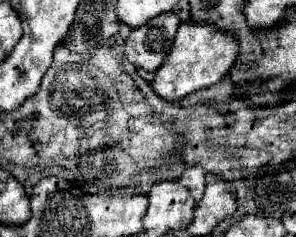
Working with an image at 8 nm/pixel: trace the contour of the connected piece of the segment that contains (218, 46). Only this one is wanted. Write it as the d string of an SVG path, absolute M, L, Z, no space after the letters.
M181 23L173 47L167 53L163 65L155 71L155 79L151 83L151 89L163 97L165 101L181 101L183 97L207 89L215 83L219 83L231 69L233 61L237 57L237 41L229 37L229 33L217 33L217 29L205 25L205 23Z

